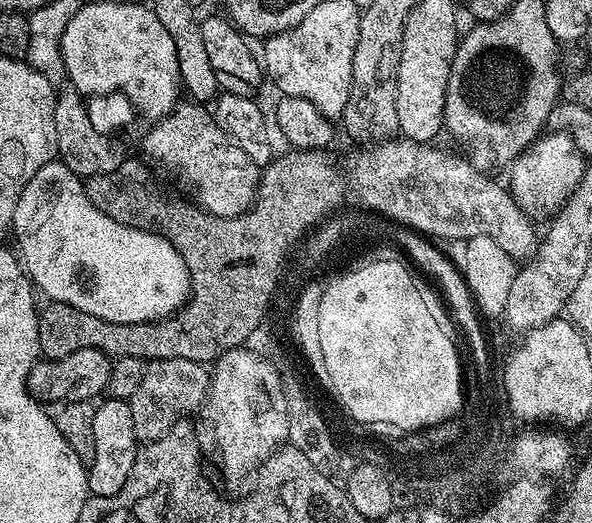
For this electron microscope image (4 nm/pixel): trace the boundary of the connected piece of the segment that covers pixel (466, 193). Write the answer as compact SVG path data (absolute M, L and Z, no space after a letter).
M402 137L356 146L357 149L348 155L345 165L343 163L346 178L352 190L355 189L358 197L369 208L395 219L394 222L400 226L414 229L427 237L439 237L459 243L469 242L475 237L489 236L514 261L532 258L537 252L539 233L533 230L533 225L529 222L532 220L514 200L510 190L493 181L488 172L475 168L468 158L461 155L457 157L435 146Z

